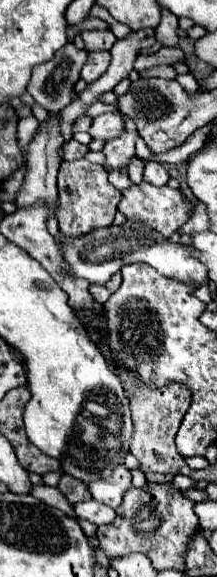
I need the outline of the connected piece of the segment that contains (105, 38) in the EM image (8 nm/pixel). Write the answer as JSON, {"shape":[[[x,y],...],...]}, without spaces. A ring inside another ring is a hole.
{"shape":[[[94,29],[94,31],[82,31],[82,41],[88,51],[108,51],[112,43],[116,43],[116,37],[110,29]]]}

